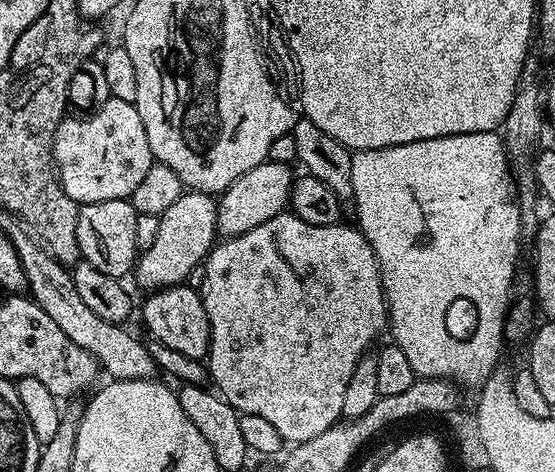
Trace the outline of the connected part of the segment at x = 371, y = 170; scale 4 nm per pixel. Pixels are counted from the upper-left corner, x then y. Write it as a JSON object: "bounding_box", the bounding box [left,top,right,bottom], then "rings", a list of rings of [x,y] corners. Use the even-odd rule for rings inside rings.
{"bounding_box":[352,130,522,389],"rings":[[[495,130],[490,131],[461,131],[453,133],[446,137],[434,137],[433,139],[413,139],[411,143],[403,143],[402,145],[394,145],[393,147],[383,147],[382,149],[370,149],[369,151],[358,151],[352,157],[352,180],[354,181],[354,201],[356,209],[354,212],[355,218],[358,217],[358,226],[361,233],[366,237],[366,241],[370,241],[370,245],[376,254],[376,260],[380,266],[380,279],[384,283],[384,297],[388,301],[388,318],[390,320],[390,335],[394,338],[395,346],[402,349],[402,353],[406,353],[406,358],[410,360],[410,369],[414,369],[414,373],[421,379],[451,379],[457,384],[465,385],[469,383],[473,389],[479,388],[484,380],[490,377],[490,373],[496,370],[501,362],[500,350],[506,347],[504,338],[504,321],[508,317],[508,309],[512,295],[512,274],[516,271],[516,258],[520,255],[520,239],[522,240],[522,228],[520,226],[520,204],[516,198],[518,195],[517,188],[514,186],[514,180],[510,170],[508,161],[508,152],[504,150],[504,140]],[[455,303],[460,303],[456,307],[456,311],[460,315],[472,314],[469,319],[456,319],[456,313],[451,309]]]}

